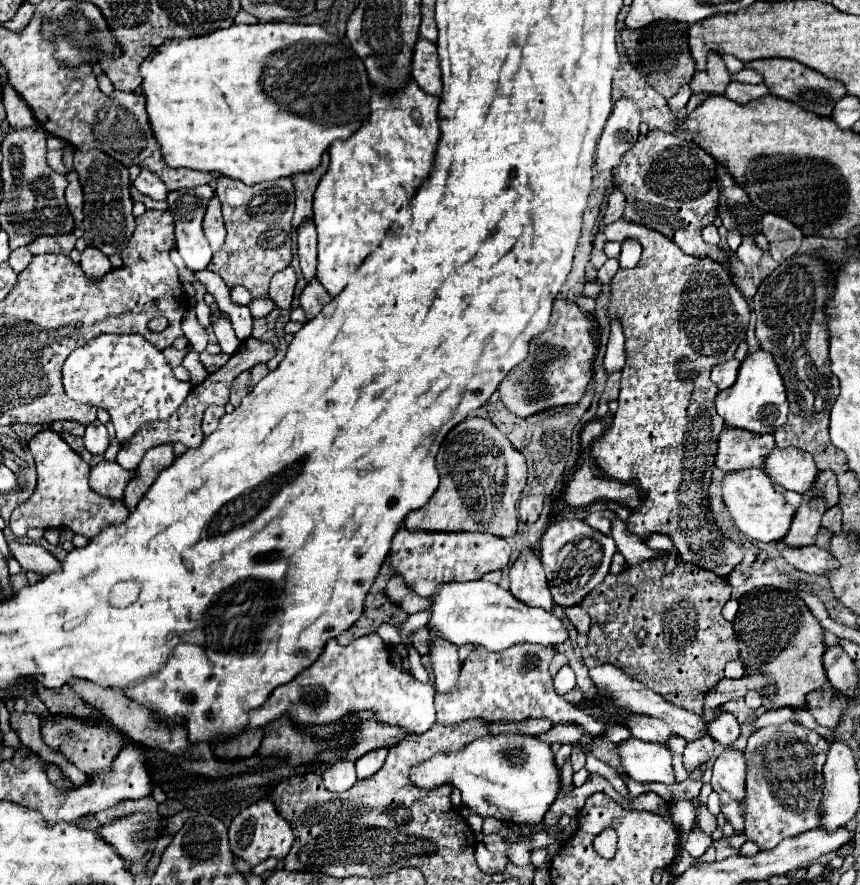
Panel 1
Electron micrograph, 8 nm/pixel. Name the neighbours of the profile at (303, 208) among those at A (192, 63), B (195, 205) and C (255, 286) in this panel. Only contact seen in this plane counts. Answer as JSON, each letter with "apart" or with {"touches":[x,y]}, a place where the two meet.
{"A":{"touches":[313,169]},"B":"apart","C":{"touches":[295,203]}}

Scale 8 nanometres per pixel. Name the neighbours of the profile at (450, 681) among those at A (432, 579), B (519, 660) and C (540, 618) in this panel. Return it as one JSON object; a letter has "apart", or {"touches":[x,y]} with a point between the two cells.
{"A":"apart","B":{"touches":[456,684]},"C":{"touches":[444,638]}}

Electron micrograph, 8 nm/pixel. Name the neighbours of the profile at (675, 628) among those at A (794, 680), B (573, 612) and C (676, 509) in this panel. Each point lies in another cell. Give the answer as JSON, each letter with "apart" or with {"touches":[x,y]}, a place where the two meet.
{"A":{"touches":[736,640]},"B":{"touches":[589,618]},"C":{"touches":[701,567]}}

